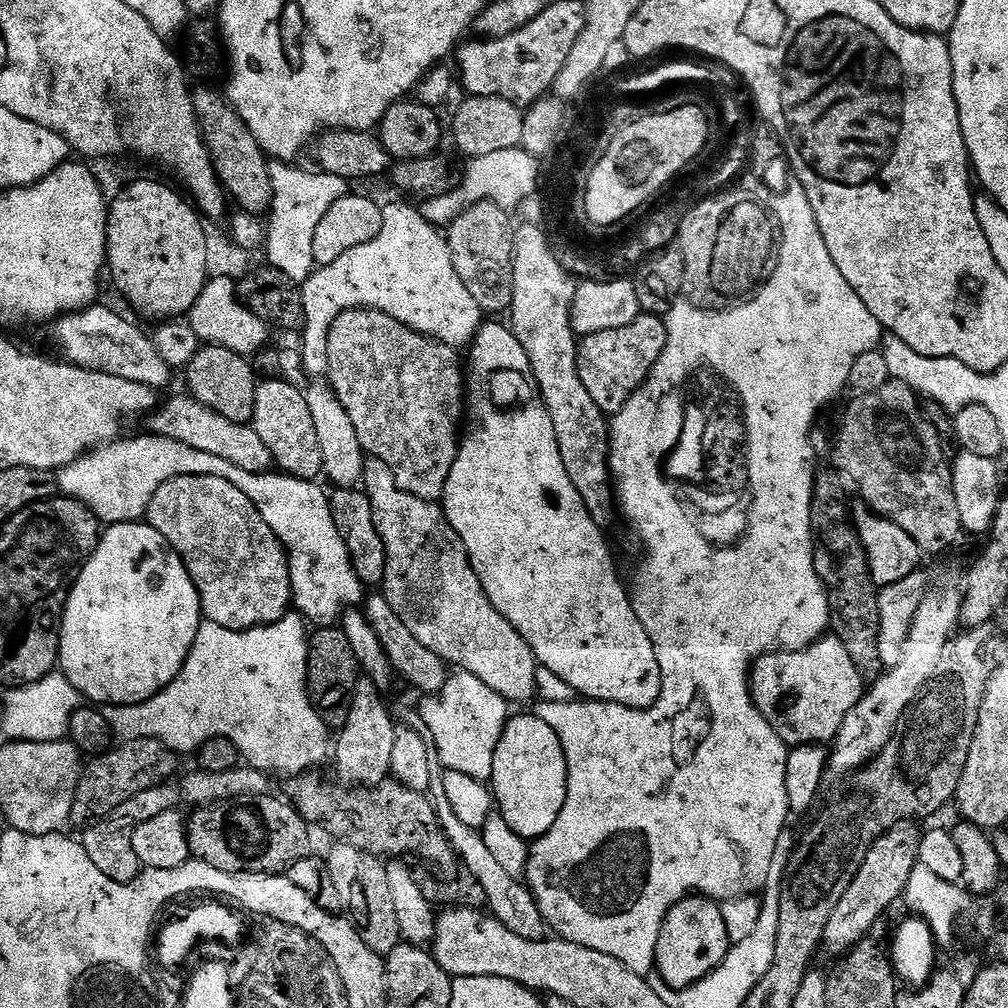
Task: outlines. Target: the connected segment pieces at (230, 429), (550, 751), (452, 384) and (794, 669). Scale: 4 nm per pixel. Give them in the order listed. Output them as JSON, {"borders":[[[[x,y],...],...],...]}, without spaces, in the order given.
{"borders":[[[[191,394],[176,396],[168,405],[157,407],[147,417],[147,431],[153,436],[165,436],[174,442],[182,442],[194,450],[202,450],[202,454],[214,454],[214,458],[222,458],[222,462],[230,462],[241,470],[251,472],[271,472],[274,465],[270,449],[266,442],[258,438],[251,424],[230,422],[230,418],[222,418],[222,414],[214,414],[210,406],[202,406]]],[[[513,715],[504,727],[498,750],[494,750],[490,787],[499,815],[506,818],[514,834],[529,842],[547,834],[558,822],[568,797],[568,763],[558,734],[537,716]]],[[[351,308],[330,326],[328,335],[327,383],[336,391],[368,456],[390,466],[398,488],[423,501],[437,503],[444,496],[446,482],[460,453],[462,421],[466,416],[466,372],[457,349],[410,330],[398,318],[373,308]]],[[[825,634],[808,648],[797,652],[769,652],[768,655],[760,657],[752,665],[750,683],[752,700],[758,706],[758,710],[789,746],[824,746],[835,741],[836,735],[842,730],[842,722],[846,722],[846,714],[850,714],[850,710],[858,706],[866,691],[866,681],[861,676],[858,666],[854,666],[854,658],[850,658],[846,646],[834,634]]]]}

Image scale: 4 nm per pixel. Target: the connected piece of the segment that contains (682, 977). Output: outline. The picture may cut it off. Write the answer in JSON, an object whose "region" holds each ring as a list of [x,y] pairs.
{"region":[[[699,894],[685,896],[666,914],[658,934],[655,971],[670,986],[688,988],[712,973],[726,958],[729,947],[720,904]]]}

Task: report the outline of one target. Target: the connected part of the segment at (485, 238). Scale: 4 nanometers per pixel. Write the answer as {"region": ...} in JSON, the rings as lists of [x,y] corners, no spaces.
{"region":[[[490,200],[469,206],[446,228],[446,239],[454,270],[462,278],[462,286],[470,290],[481,313],[504,312],[512,307],[514,298],[514,258],[516,257],[517,229],[512,229],[510,212]]]}

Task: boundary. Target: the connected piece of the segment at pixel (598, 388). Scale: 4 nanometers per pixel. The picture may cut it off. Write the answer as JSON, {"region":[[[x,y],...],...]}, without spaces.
{"region":[[[641,314],[630,326],[618,326],[618,330],[590,334],[576,345],[578,378],[582,378],[582,386],[586,386],[594,403],[605,414],[614,414],[622,410],[629,398],[644,385],[667,341],[668,331],[664,320],[647,314]]]}

